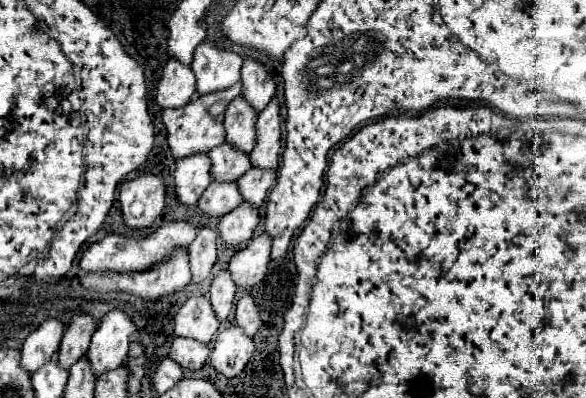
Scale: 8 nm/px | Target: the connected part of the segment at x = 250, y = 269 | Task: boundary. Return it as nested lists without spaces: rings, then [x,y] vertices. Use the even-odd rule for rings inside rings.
[[[260,234],[248,246],[244,246],[240,252],[232,256],[228,270],[232,274],[234,284],[240,290],[248,290],[266,276],[268,262],[270,262],[270,238],[266,238],[266,234]]]

